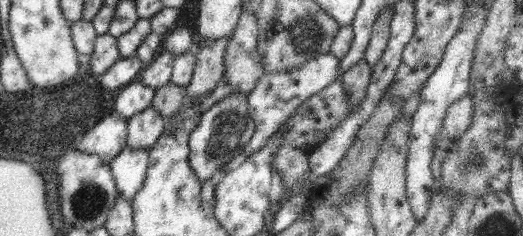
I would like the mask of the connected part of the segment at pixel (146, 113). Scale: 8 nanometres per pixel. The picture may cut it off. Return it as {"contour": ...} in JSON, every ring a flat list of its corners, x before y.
{"contour":[[146,107,127,120,127,143,133,149,149,150,167,127,167,120,153,107]]}

